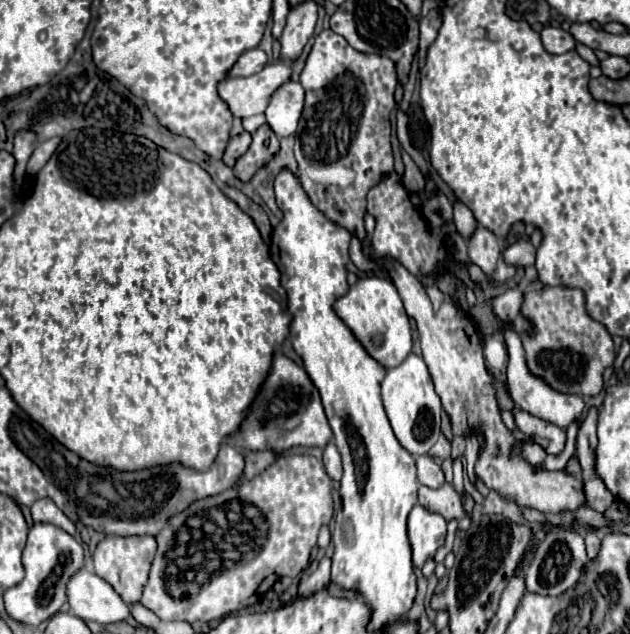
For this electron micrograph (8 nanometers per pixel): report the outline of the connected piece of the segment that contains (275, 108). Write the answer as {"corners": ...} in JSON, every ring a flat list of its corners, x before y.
{"corners":[[287,81,273,93,265,109,267,123,277,137,293,135,303,111,303,87,297,81]]}

